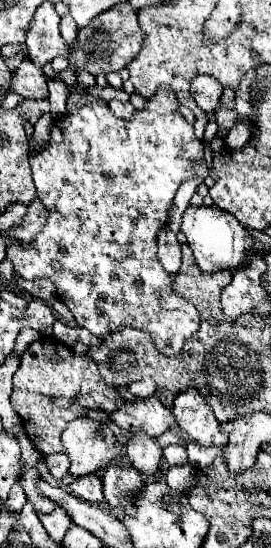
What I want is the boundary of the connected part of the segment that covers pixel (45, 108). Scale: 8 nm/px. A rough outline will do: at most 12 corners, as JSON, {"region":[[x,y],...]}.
{"region":[[25,98],[19,112],[35,124],[49,112],[49,100]]}

